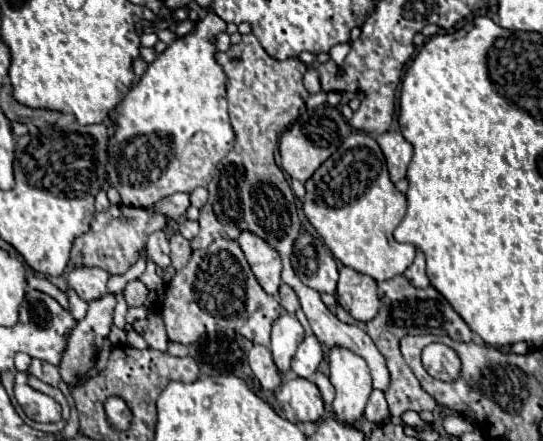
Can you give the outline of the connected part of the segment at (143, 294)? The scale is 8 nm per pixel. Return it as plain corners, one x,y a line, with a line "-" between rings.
136,279
127,284
124,293
128,307
140,307
146,301
150,291
140,280

